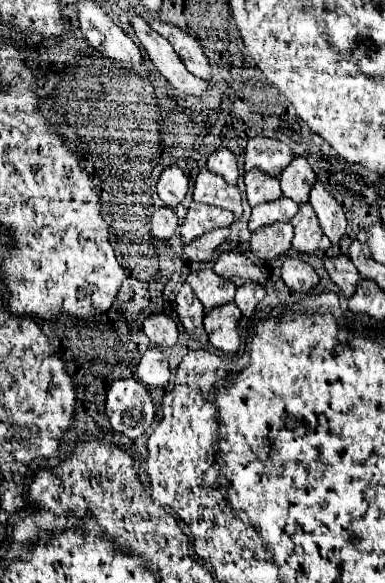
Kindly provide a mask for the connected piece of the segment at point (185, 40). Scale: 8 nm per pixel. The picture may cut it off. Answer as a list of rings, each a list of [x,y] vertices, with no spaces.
[[[153,21],[149,25],[151,25],[151,29],[155,29],[159,35],[163,35],[173,45],[175,53],[181,57],[181,61],[183,61],[183,65],[187,67],[189,73],[193,73],[195,77],[201,77],[205,81],[211,81],[213,71],[211,71],[209,59],[203,53],[201,45],[199,45],[199,41],[195,37],[181,31],[179,27],[163,25],[161,21]]]

